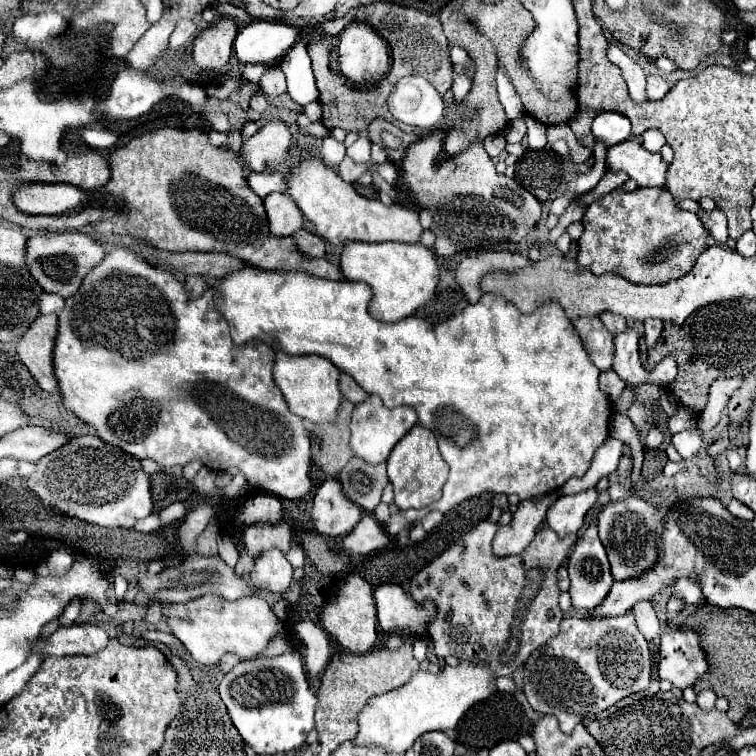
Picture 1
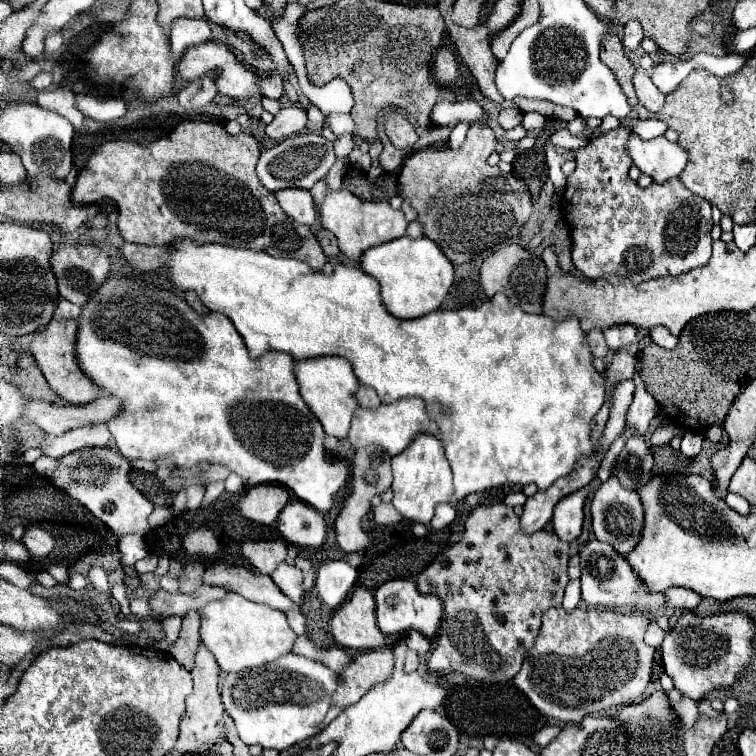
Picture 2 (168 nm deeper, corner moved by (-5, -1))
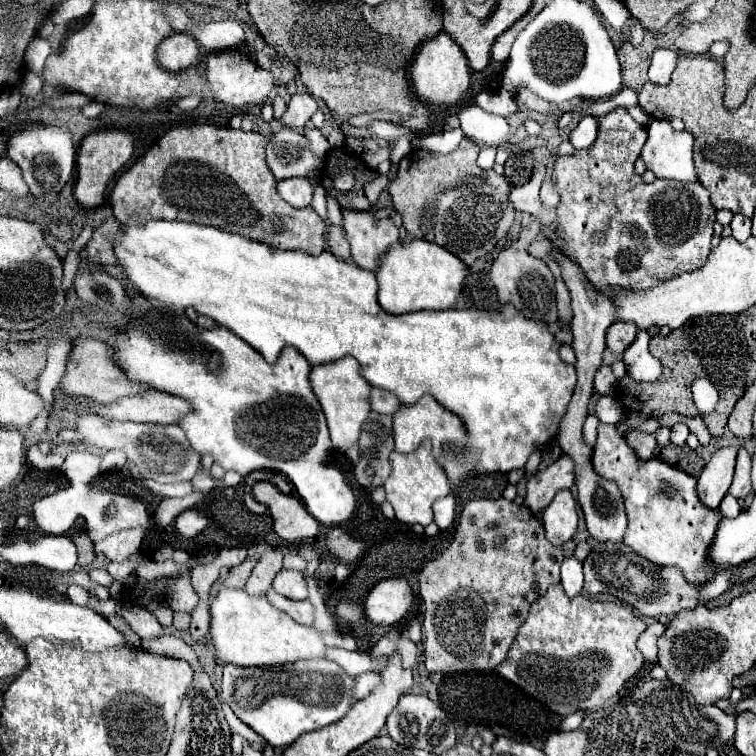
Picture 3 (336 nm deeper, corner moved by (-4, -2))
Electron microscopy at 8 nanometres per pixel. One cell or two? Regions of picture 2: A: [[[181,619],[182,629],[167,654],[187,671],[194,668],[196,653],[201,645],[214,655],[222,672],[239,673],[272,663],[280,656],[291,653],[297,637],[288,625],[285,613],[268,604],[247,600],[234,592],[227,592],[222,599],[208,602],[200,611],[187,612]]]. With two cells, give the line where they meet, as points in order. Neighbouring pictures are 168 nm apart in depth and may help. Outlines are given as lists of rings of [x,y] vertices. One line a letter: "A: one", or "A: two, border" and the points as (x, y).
A: two, border (199, 611), (200, 627), (198, 635), (201, 644)

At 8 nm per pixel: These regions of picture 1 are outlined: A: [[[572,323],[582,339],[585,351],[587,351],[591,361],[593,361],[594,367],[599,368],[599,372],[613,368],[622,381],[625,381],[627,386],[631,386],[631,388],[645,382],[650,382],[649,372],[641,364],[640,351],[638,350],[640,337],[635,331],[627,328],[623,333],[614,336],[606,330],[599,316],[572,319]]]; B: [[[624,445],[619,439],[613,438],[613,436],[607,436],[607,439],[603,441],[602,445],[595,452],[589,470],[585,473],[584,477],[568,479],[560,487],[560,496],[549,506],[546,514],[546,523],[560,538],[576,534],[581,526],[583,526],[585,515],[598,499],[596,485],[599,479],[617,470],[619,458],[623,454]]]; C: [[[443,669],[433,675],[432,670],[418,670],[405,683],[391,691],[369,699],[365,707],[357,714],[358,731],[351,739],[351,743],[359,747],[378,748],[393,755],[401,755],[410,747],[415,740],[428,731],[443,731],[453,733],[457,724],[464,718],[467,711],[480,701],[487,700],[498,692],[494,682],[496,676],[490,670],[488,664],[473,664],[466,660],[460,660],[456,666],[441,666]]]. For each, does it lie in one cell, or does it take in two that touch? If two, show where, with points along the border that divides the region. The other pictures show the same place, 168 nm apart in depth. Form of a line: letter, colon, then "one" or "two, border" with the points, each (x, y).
A: two, border (614, 336), (613, 352), (612, 367)
B: two, border (595, 488), (590, 487), (570, 494), (560, 494)
C: one

